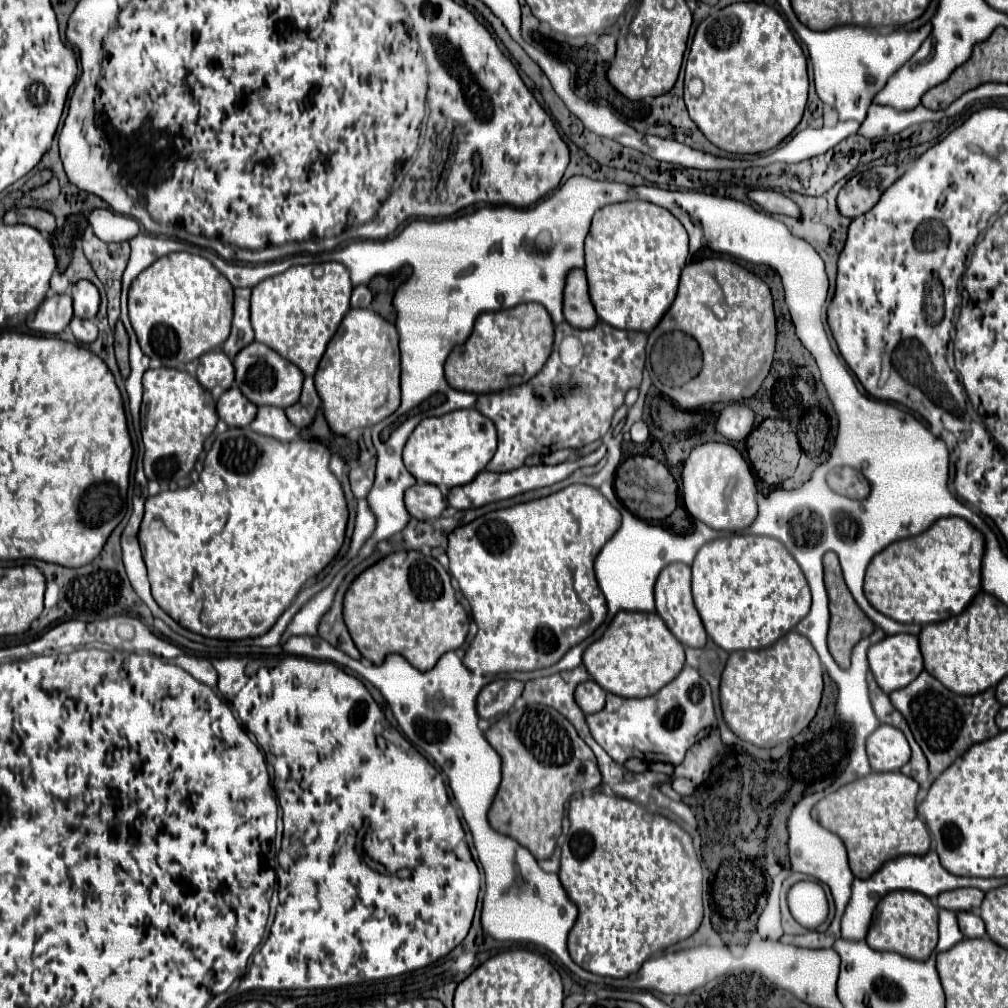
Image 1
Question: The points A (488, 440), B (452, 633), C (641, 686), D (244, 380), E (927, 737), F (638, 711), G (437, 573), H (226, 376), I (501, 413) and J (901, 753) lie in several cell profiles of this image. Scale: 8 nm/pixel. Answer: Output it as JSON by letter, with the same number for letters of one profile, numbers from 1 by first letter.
{"A":1,"B":2,"C":3,"D":4,"E":5,"F":6,"G":2,"H":7,"I":8,"J":9}

